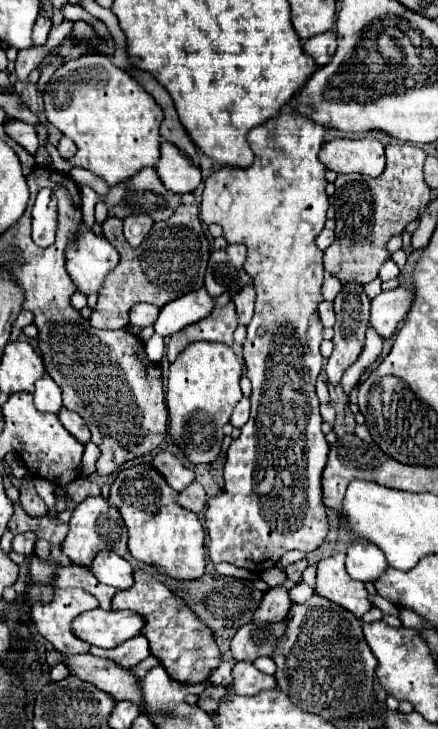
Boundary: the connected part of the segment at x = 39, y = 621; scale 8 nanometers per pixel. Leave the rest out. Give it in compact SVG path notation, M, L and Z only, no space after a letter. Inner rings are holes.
M33 586L29 590L29 598L33 602L31 606L31 620L35 622L39 634L49 642L53 644L55 650L59 650L61 654L85 654L89 652L89 644L79 640L73 632L71 632L71 622L75 616L79 616L81 612L89 610L89 608L97 608L97 600L87 594L85 590L77 590L77 588L69 588L69 590L55 590L53 594L53 600L49 604L41 604L39 602L39 590Z

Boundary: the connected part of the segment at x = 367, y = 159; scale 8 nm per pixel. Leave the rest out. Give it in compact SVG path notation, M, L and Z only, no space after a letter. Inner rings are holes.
M375 138L325 142L319 160L337 174L379 176L385 170L385 148Z

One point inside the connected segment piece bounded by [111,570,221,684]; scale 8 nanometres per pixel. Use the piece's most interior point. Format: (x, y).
(177, 638)

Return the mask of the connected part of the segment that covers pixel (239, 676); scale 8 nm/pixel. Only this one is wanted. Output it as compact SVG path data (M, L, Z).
M235 662L233 666L233 690L239 696L255 696L263 690L273 690L277 686L273 676L259 672L251 662Z

